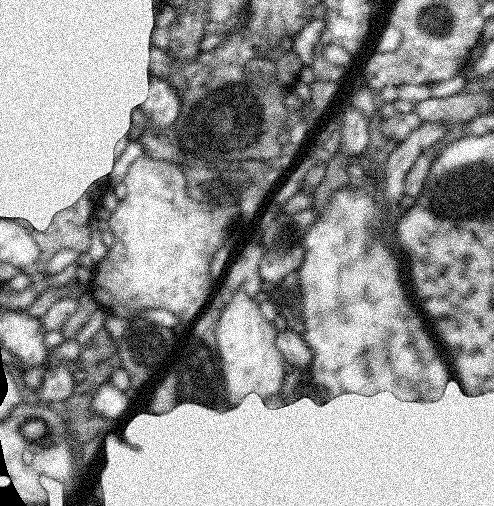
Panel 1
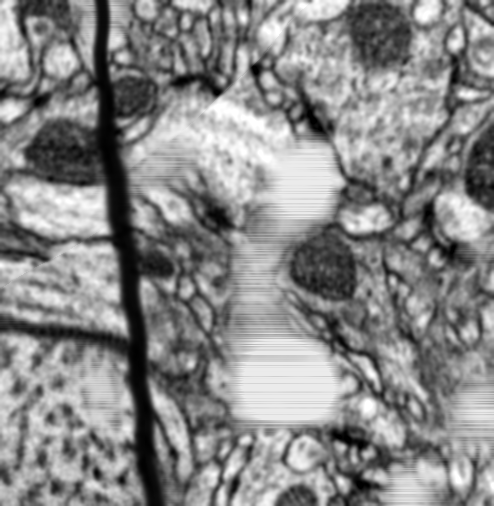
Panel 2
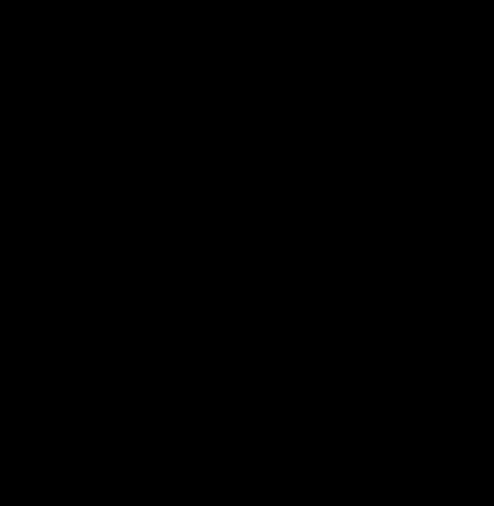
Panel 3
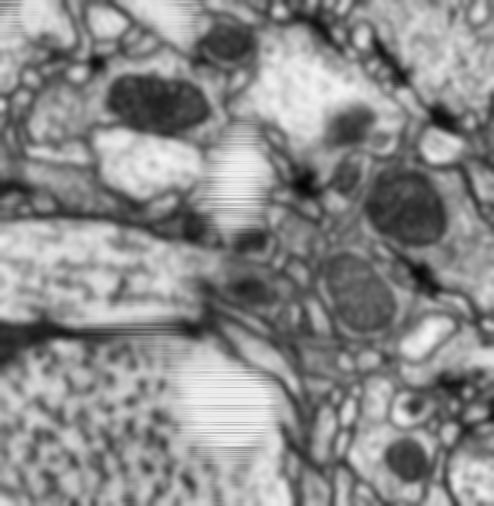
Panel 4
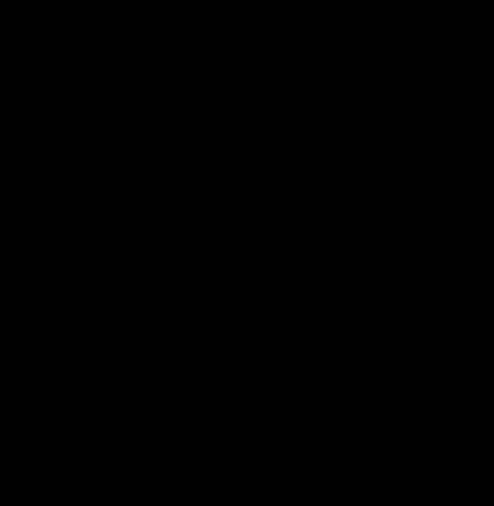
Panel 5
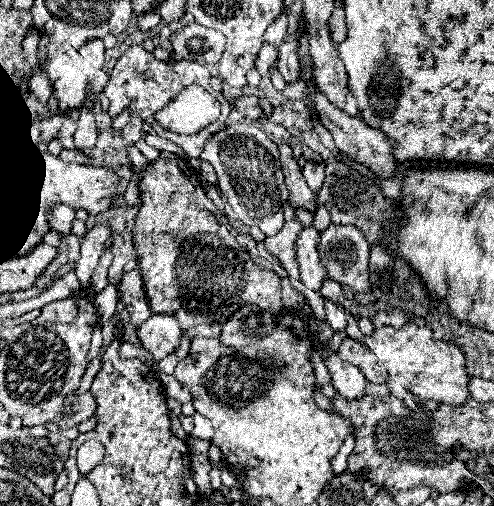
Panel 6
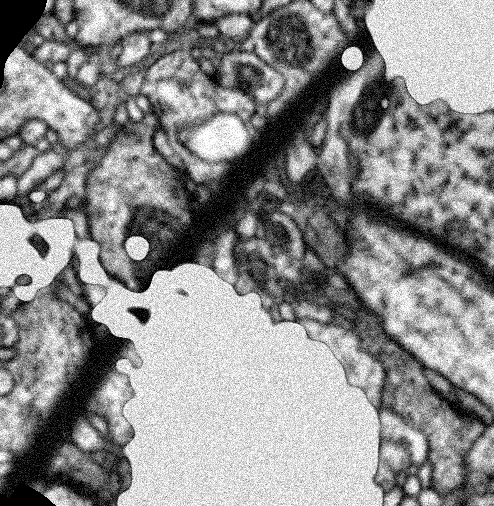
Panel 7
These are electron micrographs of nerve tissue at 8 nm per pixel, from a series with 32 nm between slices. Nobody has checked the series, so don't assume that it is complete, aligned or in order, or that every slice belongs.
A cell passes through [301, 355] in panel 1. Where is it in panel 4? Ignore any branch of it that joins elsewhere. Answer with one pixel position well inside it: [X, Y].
[158, 209]

